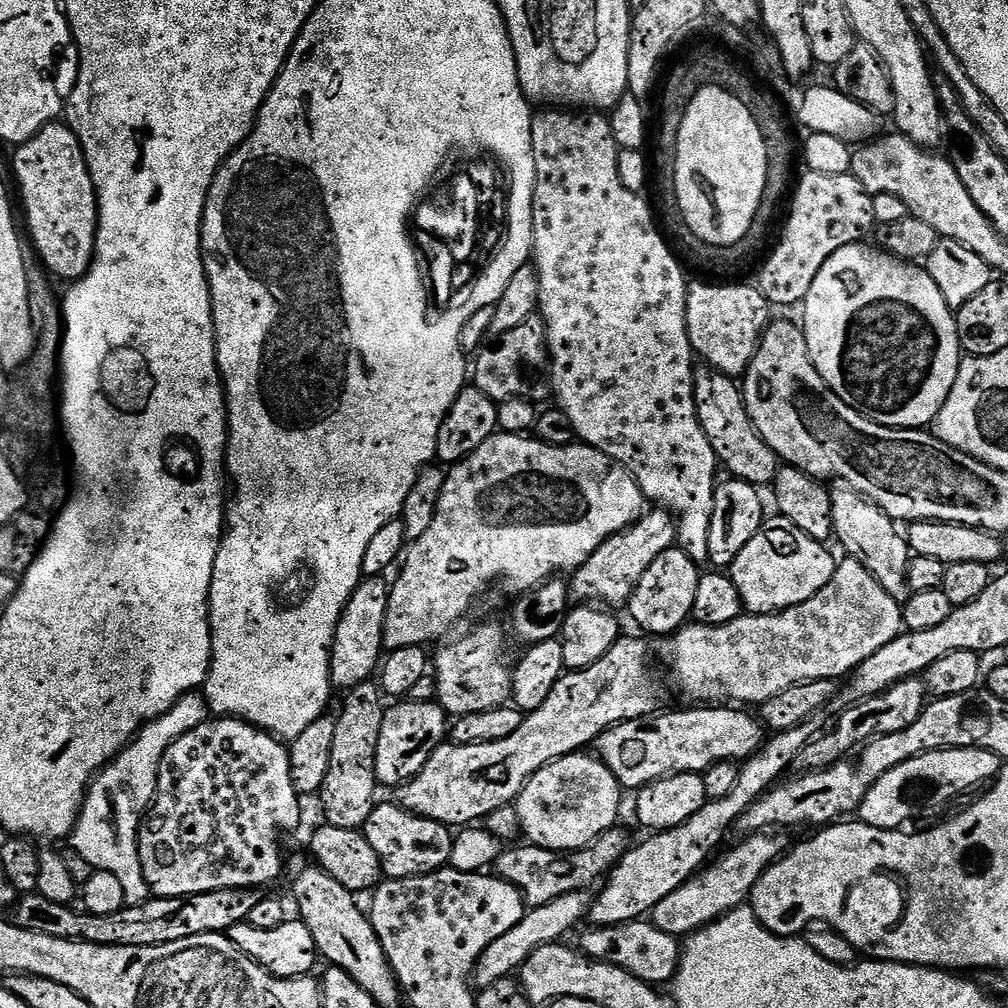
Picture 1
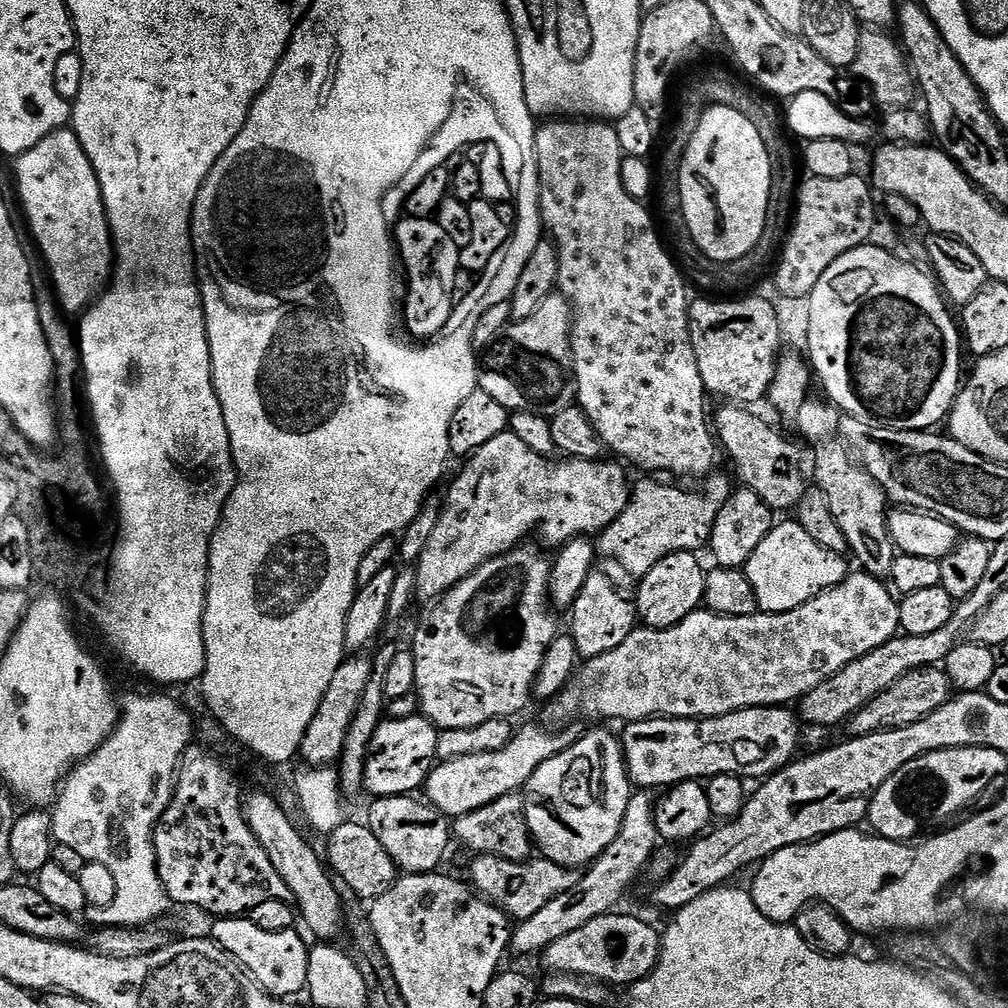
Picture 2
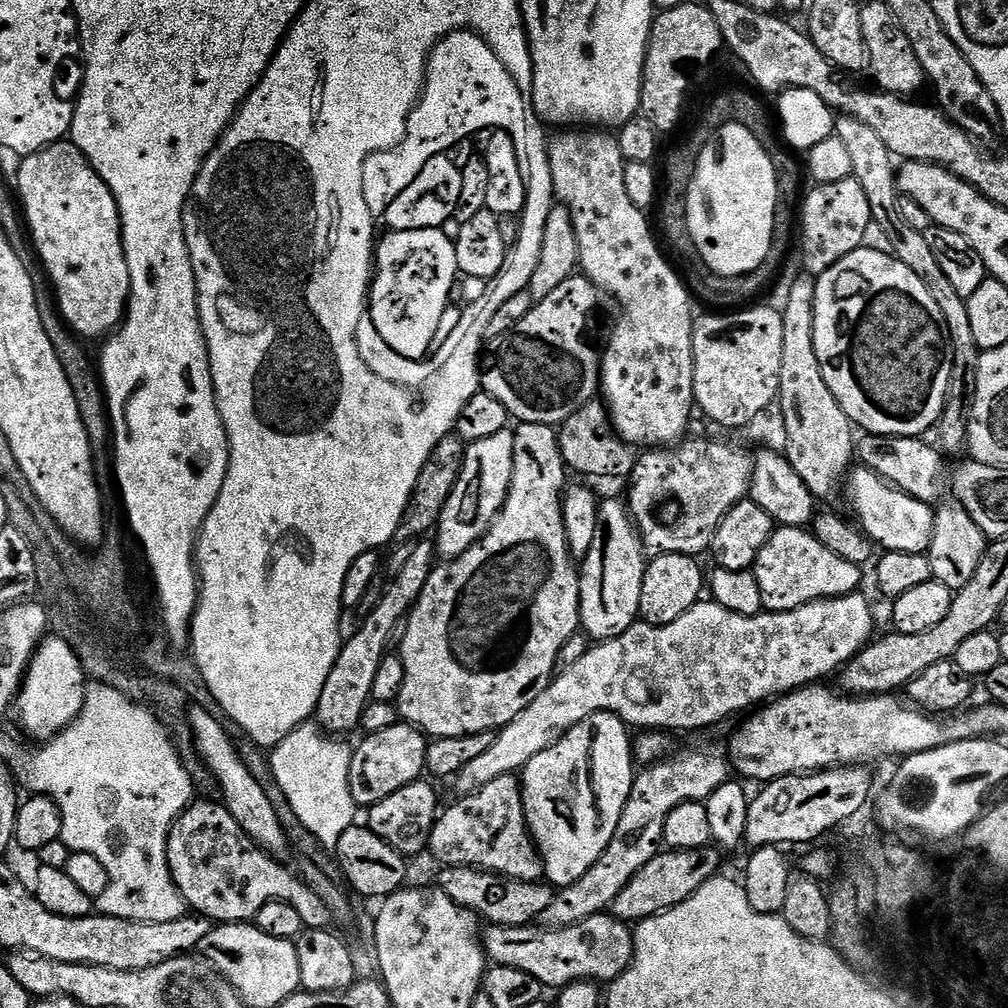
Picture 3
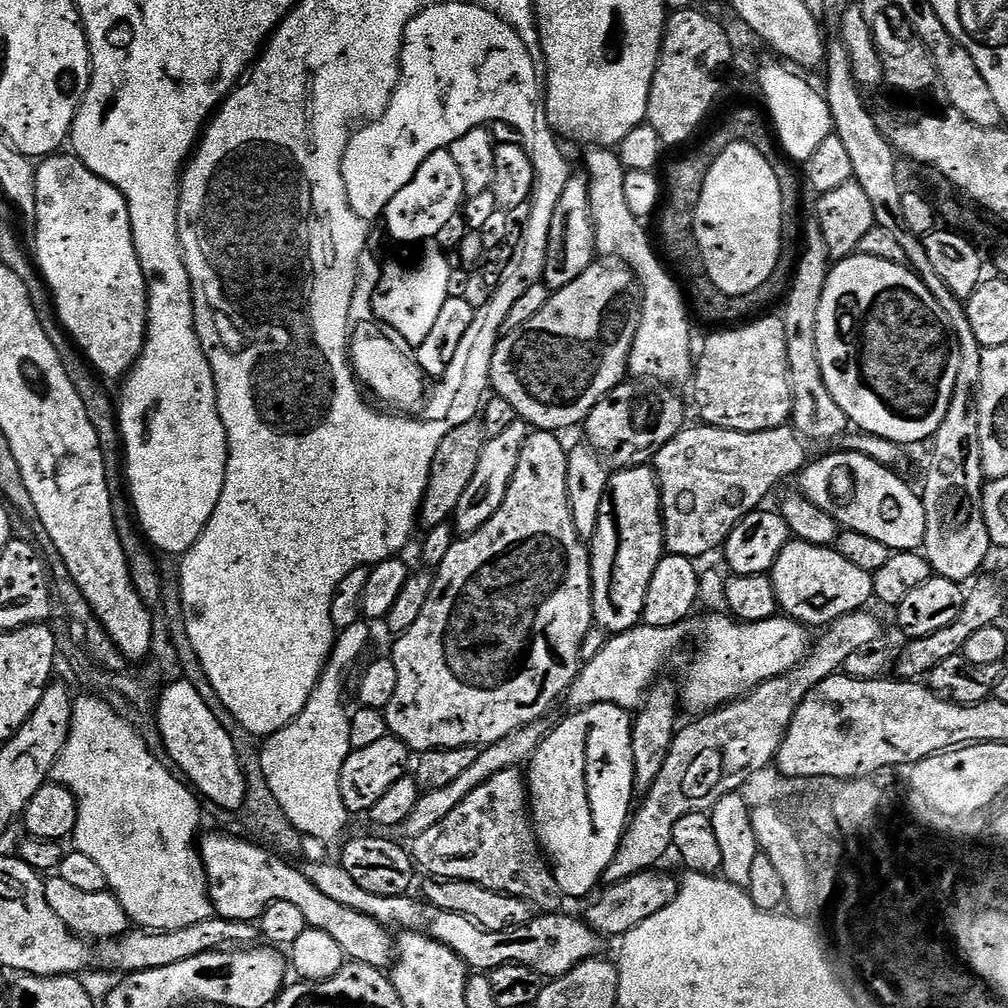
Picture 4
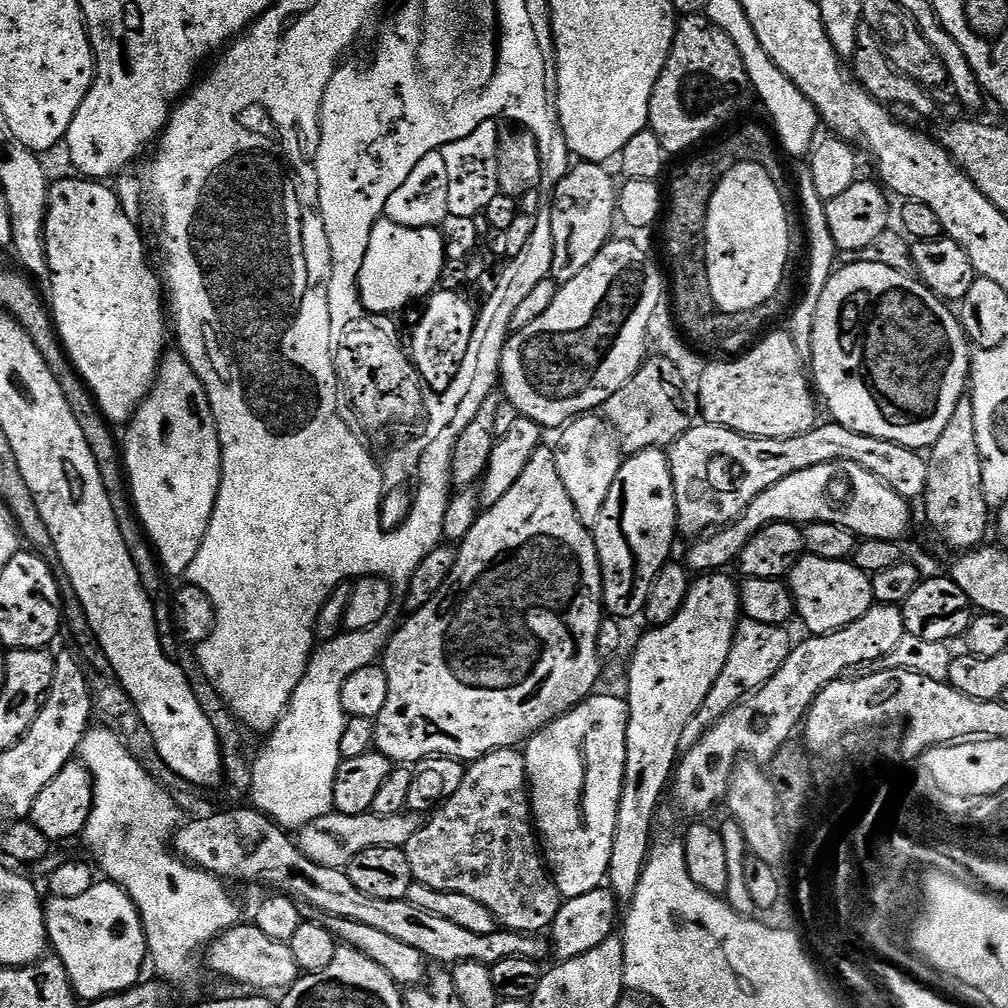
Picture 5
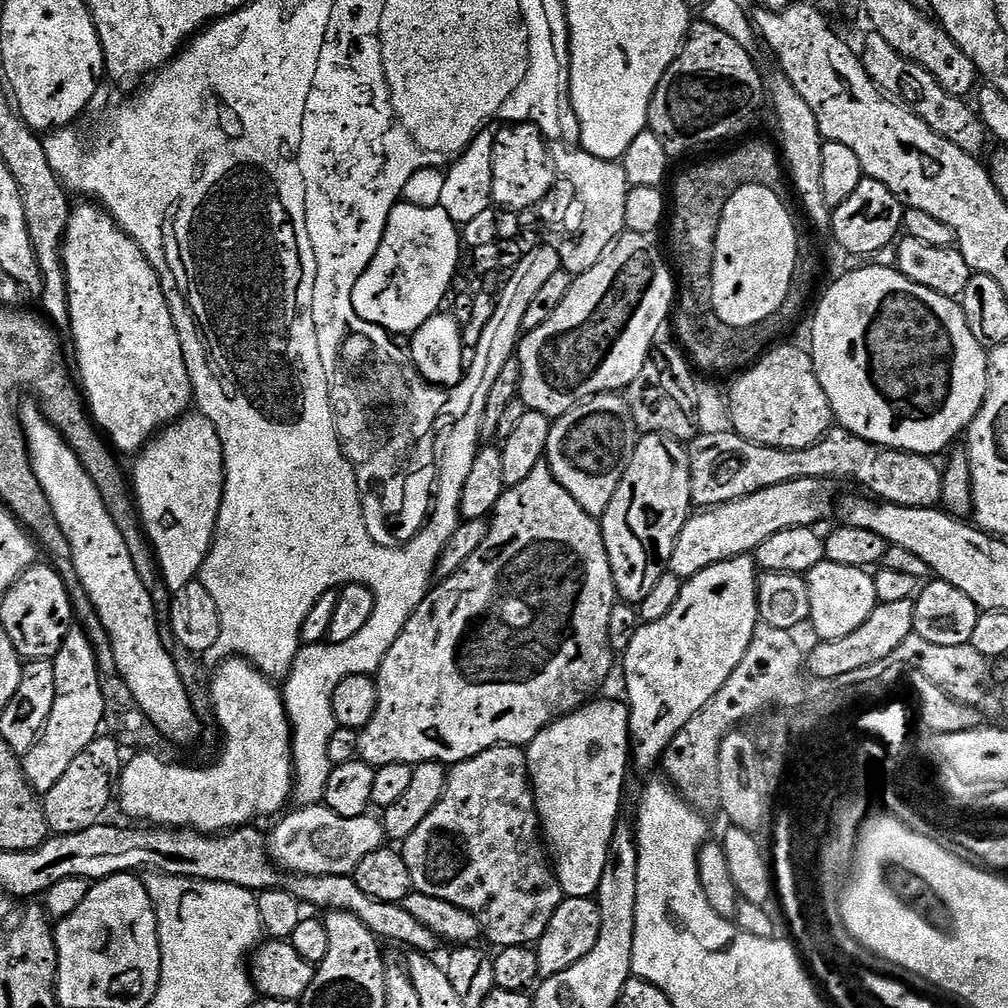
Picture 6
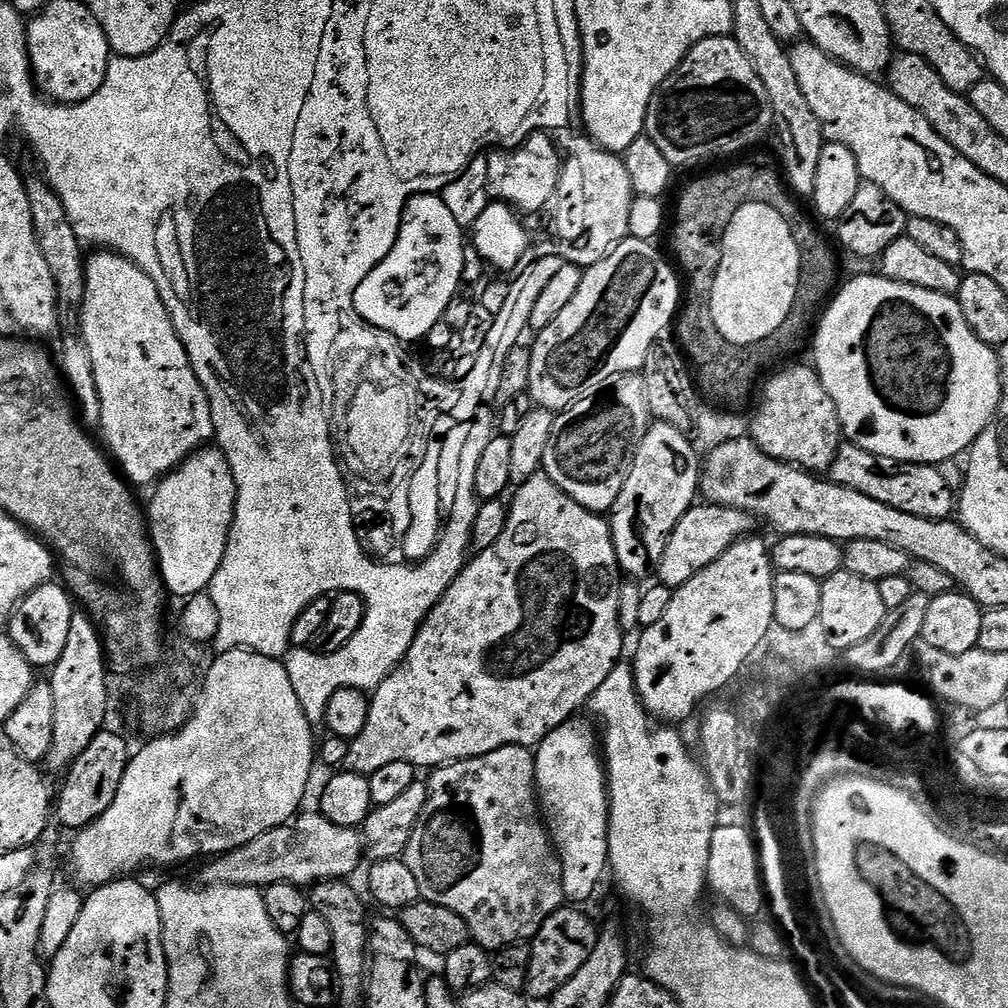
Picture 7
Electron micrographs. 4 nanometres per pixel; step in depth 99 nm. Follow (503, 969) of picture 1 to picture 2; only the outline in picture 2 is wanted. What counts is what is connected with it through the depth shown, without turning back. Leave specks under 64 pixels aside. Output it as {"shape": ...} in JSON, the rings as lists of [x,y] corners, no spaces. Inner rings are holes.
{"shape":[[[633,791],[630,802],[626,806],[626,814],[622,818],[622,826],[618,830],[618,838],[606,846],[606,850],[591,864],[587,865],[586,871],[581,875],[580,881],[566,894],[558,894],[538,914],[533,914],[529,920],[519,921],[515,925],[511,951],[520,956],[526,956],[530,952],[543,953],[550,946],[550,942],[558,942],[565,934],[586,926],[599,916],[606,916],[617,907],[624,891],[632,884],[632,879],[640,871],[647,869],[653,856],[658,850],[660,835],[656,829],[656,817],[654,815],[654,800],[647,791]]]}

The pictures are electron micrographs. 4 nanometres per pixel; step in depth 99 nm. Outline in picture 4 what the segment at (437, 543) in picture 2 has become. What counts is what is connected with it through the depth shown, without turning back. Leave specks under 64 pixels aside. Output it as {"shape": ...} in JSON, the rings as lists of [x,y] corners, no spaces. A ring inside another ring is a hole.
{"shape":[[[518,418],[506,430],[502,430],[502,434],[491,437],[485,443],[482,456],[478,458],[478,470],[474,470],[474,478],[470,478],[470,486],[466,486],[466,494],[462,494],[462,502],[458,502],[456,507],[454,528],[457,533],[478,531],[496,513],[498,506],[502,506],[506,490],[518,466],[518,454],[522,450],[522,442],[526,442],[529,431],[529,425]]]}

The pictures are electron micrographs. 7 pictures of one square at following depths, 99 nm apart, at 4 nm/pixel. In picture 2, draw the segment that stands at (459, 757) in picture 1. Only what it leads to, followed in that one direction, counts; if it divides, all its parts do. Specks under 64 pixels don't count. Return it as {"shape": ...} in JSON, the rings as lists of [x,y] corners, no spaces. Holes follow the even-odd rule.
{"shape":[[[524,728],[521,732],[519,729],[502,750],[439,761],[423,786],[423,795],[443,816],[465,816],[506,794],[520,792],[542,762],[557,756],[563,748],[569,748],[577,738],[577,733],[572,732],[560,732],[555,736],[544,728]]]}

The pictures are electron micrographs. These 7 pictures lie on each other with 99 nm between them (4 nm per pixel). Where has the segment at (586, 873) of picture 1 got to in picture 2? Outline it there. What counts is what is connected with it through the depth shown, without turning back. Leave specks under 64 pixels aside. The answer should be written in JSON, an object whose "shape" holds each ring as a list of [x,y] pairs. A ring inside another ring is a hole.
{"shape":[[[497,856],[471,857],[472,865],[468,868],[467,879],[473,888],[484,899],[489,900],[495,908],[500,908],[513,921],[529,920],[538,914],[546,902],[558,898],[558,894],[566,894],[580,881],[581,873],[575,868],[567,868],[558,862],[550,862],[543,858],[527,860],[507,860]]]}

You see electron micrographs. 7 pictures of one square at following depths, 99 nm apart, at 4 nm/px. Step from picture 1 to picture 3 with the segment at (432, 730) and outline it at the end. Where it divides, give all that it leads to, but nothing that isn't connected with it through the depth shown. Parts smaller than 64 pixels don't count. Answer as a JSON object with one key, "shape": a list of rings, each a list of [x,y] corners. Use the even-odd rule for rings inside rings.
{"shape":[[[398,722],[390,726],[390,730],[378,730],[363,738],[360,745],[355,745],[350,762],[350,794],[358,806],[382,802],[382,798],[390,798],[394,790],[402,790],[402,786],[410,786],[410,782],[425,775],[430,740],[419,728]]]}

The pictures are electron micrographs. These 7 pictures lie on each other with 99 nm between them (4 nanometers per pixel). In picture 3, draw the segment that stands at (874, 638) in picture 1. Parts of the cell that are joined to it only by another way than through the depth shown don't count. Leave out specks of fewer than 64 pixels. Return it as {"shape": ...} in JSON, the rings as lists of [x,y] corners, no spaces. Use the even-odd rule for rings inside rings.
{"shape":[[[853,594],[851,596],[839,596],[838,598],[830,598],[829,600],[812,600],[808,604],[798,606],[789,612],[770,612],[763,611],[758,616],[743,616],[742,614],[734,614],[730,610],[726,610],[722,606],[718,606],[714,602],[698,602],[686,614],[682,614],[682,618],[678,618],[678,622],[670,622],[666,626],[654,626],[637,622],[632,625],[630,630],[626,630],[626,634],[622,634],[613,640],[605,640],[597,643],[595,646],[589,647],[586,654],[582,655],[574,666],[563,669],[553,679],[550,686],[546,686],[546,690],[542,690],[542,694],[538,694],[538,698],[534,698],[534,702],[530,702],[530,706],[526,706],[526,710],[522,710],[522,714],[518,714],[518,718],[514,718],[514,722],[510,722],[504,728],[496,732],[496,741],[494,746],[490,746],[490,750],[479,758],[474,758],[474,762],[470,762],[470,766],[466,766],[460,771],[460,775],[455,777],[457,793],[467,794],[476,792],[482,786],[486,786],[486,782],[494,782],[494,778],[499,776],[511,776],[519,773],[530,762],[530,758],[534,758],[538,754],[542,754],[542,750],[546,750],[550,746],[554,746],[566,735],[574,726],[578,726],[580,722],[586,718],[590,718],[596,712],[609,712],[623,720],[625,724],[636,730],[671,730],[670,728],[681,728],[684,732],[692,732],[695,728],[708,728],[711,724],[720,724],[727,716],[732,716],[735,712],[744,712],[751,704],[763,705],[765,702],[771,701],[773,698],[781,697],[784,693],[793,692],[796,689],[802,688],[805,685],[815,685],[817,682],[823,681],[823,676],[828,676],[839,673],[844,665],[855,659],[860,651],[868,647],[873,639],[872,627],[875,626],[876,620],[872,617],[872,604],[866,597],[861,594]]]}

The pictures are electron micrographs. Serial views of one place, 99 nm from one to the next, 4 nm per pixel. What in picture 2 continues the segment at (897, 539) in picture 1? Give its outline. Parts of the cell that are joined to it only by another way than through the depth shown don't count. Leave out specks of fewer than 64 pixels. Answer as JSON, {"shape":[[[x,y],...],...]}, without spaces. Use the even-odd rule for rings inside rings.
{"shape":[[[814,400],[805,401],[798,413],[801,434],[810,443],[820,444],[816,448],[815,487],[821,488],[826,494],[826,502],[830,502],[830,514],[834,514],[838,530],[842,530],[846,536],[851,559],[856,559],[860,563],[857,565],[869,576],[887,577],[898,549],[888,533],[888,517],[886,507],[884,508],[886,497],[876,479],[860,467],[853,453],[839,439],[832,440],[832,432],[834,436],[838,420],[837,417],[832,417],[833,409],[827,403],[824,404],[818,404]]]}

